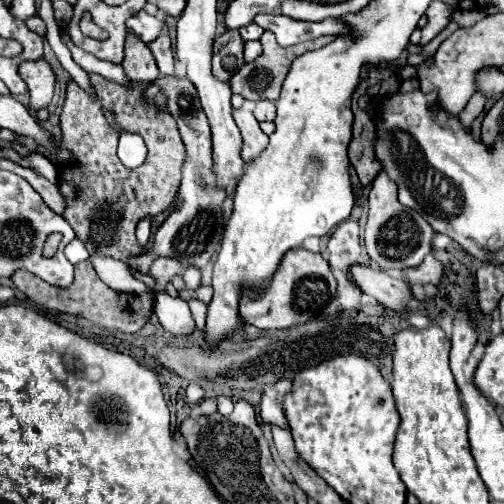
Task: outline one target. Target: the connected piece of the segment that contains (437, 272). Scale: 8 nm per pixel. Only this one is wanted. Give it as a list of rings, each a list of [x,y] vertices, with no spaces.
[[[428,255],[424,263],[406,271],[406,279],[410,285],[424,285],[424,283],[438,285],[442,277],[444,277],[444,267],[434,255]]]

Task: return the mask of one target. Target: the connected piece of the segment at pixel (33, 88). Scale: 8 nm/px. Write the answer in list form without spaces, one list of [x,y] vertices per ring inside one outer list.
[[[46,59],[40,61],[24,61],[18,69],[20,77],[28,85],[30,91],[30,107],[34,111],[48,107],[54,95],[54,73]]]

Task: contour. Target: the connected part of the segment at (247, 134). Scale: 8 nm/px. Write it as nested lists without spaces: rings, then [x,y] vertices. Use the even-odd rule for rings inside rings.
[[[234,109],[234,121],[242,133],[244,145],[242,145],[242,157],[244,161],[252,161],[252,157],[258,157],[266,145],[268,145],[268,135],[260,129],[254,113],[244,111],[244,109]]]

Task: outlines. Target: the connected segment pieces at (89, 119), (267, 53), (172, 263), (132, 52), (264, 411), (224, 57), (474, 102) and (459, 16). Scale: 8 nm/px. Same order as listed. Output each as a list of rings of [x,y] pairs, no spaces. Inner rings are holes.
[[[94,73],[90,75],[90,81],[98,93],[100,105],[96,105],[76,83],[70,83],[68,93],[66,93],[66,103],[64,103],[64,109],[60,115],[60,125],[62,125],[62,135],[64,135],[60,145],[70,149],[74,155],[74,163],[64,167],[60,173],[60,191],[68,203],[68,207],[64,211],[64,219],[72,225],[72,229],[76,231],[76,237],[80,237],[84,241],[88,251],[98,251],[98,253],[116,257],[120,261],[126,261],[128,255],[136,255],[136,253],[144,251],[138,245],[136,235],[134,235],[138,221],[144,219],[146,215],[157,215],[164,209],[168,209],[180,189],[180,169],[184,165],[184,143],[180,141],[180,133],[176,129],[176,121],[172,121],[172,115],[166,115],[152,105],[146,105],[142,101],[142,91],[138,87],[114,85],[108,79],[104,79],[102,75],[94,75]],[[100,107],[110,107],[116,113],[116,121],[120,123],[122,129],[126,129],[130,133],[138,133],[144,139],[148,152],[145,162],[138,169],[130,171],[120,163],[120,159],[116,155],[118,135],[106,123]]]
[[[264,33],[260,37],[260,43],[264,47],[264,53],[252,61],[252,63],[246,63],[232,79],[230,79],[230,87],[232,87],[232,93],[238,93],[242,95],[244,99],[250,99],[250,101],[260,101],[260,99],[272,99],[276,101],[278,95],[280,95],[280,89],[282,89],[282,81],[288,73],[288,67],[290,63],[302,55],[302,53],[308,53],[308,51],[314,51],[314,49],[320,49],[324,45],[328,45],[334,37],[332,35],[326,35],[326,37],[320,37],[320,39],[314,39],[314,41],[304,41],[304,43],[298,43],[298,45],[292,45],[292,47],[280,47],[276,43],[276,37],[274,33]]]
[[[160,257],[152,263],[150,267],[150,275],[156,277],[158,281],[158,289],[164,289],[164,285],[170,281],[172,275],[180,275],[182,273],[182,265],[176,261],[176,259],[166,259],[166,257]]]
[[[132,33],[126,35],[126,57],[122,61],[122,67],[134,81],[154,81],[156,77],[160,77],[152,51],[148,49],[148,45],[144,45],[144,41],[132,37]]]
[[[280,379],[278,383],[268,385],[264,389],[262,403],[260,403],[260,417],[264,419],[266,425],[280,425],[288,429],[288,423],[284,417],[284,397],[288,395],[290,389],[292,389],[292,381],[288,379]]]
[[[226,29],[214,41],[214,57],[212,57],[212,73],[220,81],[228,81],[242,65],[244,65],[244,39],[234,29]]]
[[[474,93],[472,97],[470,97],[470,101],[466,103],[464,111],[458,115],[458,121],[460,121],[460,123],[464,123],[464,127],[466,127],[466,129],[470,129],[472,121],[474,121],[482,111],[484,111],[484,103],[486,103],[484,95]]]
[[[454,11],[452,13],[452,21],[456,21],[458,27],[472,27],[484,17],[486,17],[484,11]]]

